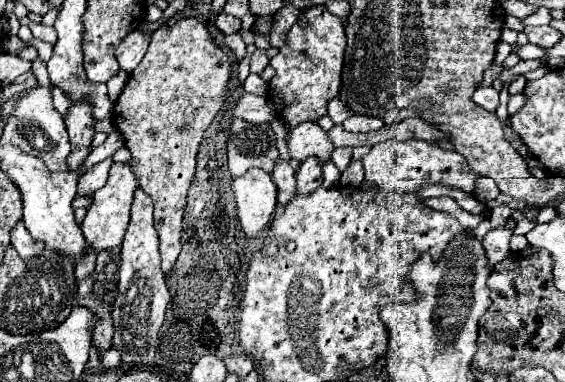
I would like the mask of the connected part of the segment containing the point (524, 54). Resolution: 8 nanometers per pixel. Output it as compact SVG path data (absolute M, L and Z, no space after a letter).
M527 43L518 49L517 54L520 60L531 60L542 58L545 52L546 50L540 48L539 46Z

